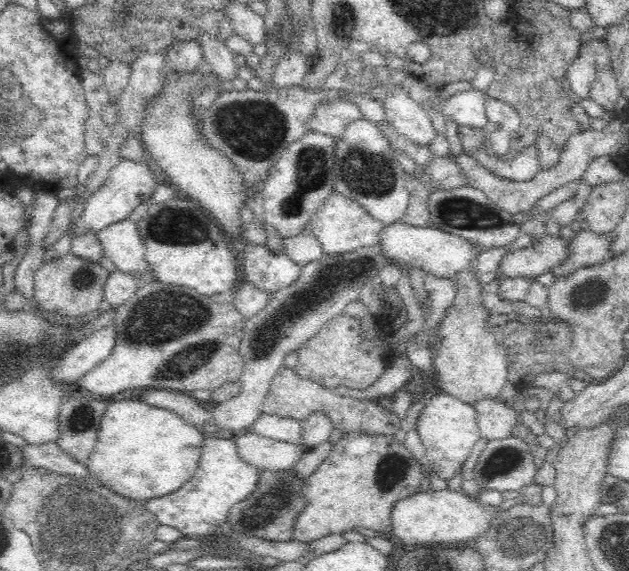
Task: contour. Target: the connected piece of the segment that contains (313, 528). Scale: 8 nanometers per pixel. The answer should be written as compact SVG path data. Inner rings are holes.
M350 434L340 439L331 447L328 457L316 471L303 483L302 496L304 507L298 513L292 527L292 540L310 543L329 535L341 535L347 531L369 529L379 531L388 536L393 533L391 511L396 502L414 495L423 487L423 467L413 458L404 445L396 438L386 436L366 436L366 434Z

